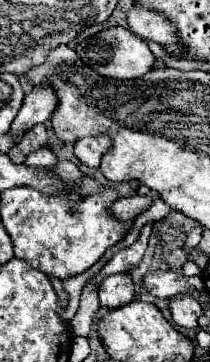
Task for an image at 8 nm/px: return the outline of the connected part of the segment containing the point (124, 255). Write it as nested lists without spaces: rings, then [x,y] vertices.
[[[148,223],[148,225],[144,225],[144,227],[140,229],[140,235],[138,235],[138,239],[132,243],[132,247],[120,249],[120,251],[102,267],[102,271],[96,275],[96,285],[100,285],[100,281],[102,281],[104,277],[108,277],[108,275],[128,273],[128,269],[130,269],[132,265],[136,265],[136,263],[144,257],[144,251],[146,251],[146,247],[148,247],[148,237],[150,237],[150,233],[152,233],[152,223]]]

